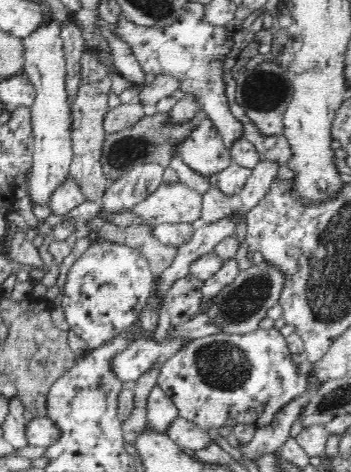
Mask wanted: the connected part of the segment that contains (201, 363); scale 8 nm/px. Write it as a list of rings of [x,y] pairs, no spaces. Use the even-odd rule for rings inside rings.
[[[275,328],[258,329],[248,334],[222,334],[220,332],[191,340],[163,362],[157,385],[172,399],[179,416],[195,422],[202,430],[244,423],[257,428],[272,424],[276,414],[294,398],[308,390],[308,377],[300,374],[292,361],[288,341]]]

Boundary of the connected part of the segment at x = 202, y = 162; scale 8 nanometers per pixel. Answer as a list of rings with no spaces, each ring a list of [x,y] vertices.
[[[201,116],[192,133],[180,144],[182,160],[196,172],[210,177],[231,165],[227,150],[218,129],[210,119]]]

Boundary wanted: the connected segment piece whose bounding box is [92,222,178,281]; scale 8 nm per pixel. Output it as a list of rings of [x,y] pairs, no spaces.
[[[106,223],[92,235],[95,241],[106,241],[125,244],[137,248],[149,262],[155,281],[169,268],[178,247],[162,243],[153,235],[153,229],[144,224],[120,227],[114,223]]]

